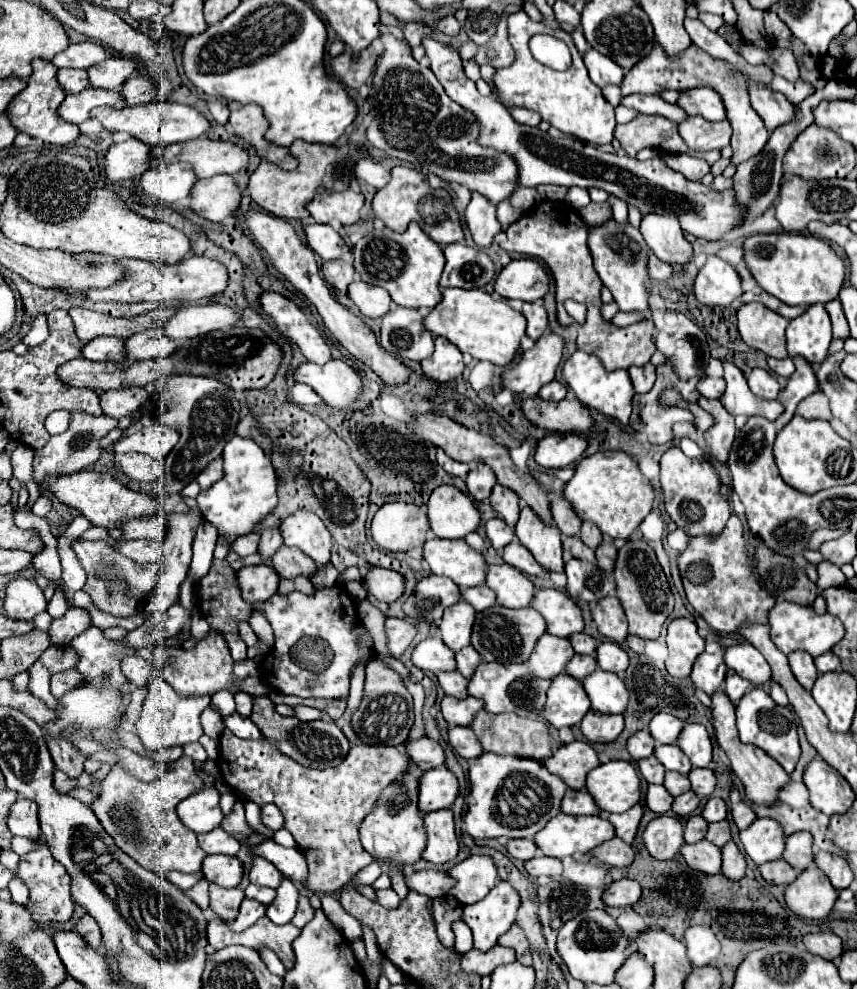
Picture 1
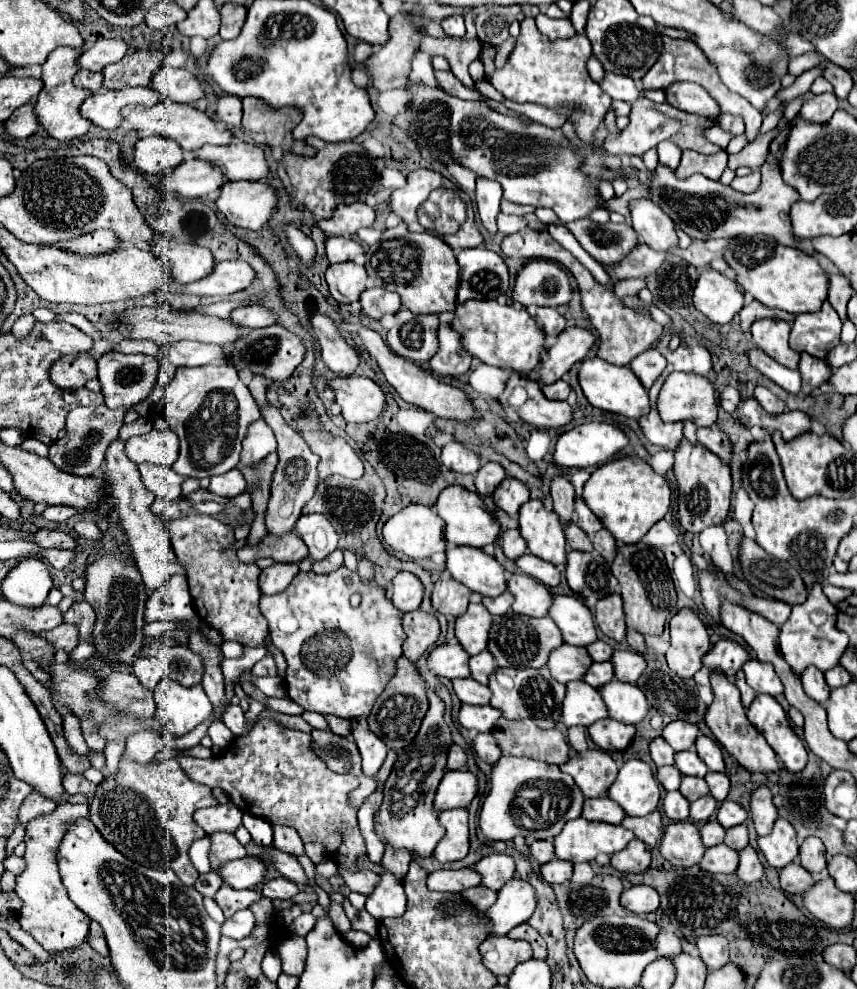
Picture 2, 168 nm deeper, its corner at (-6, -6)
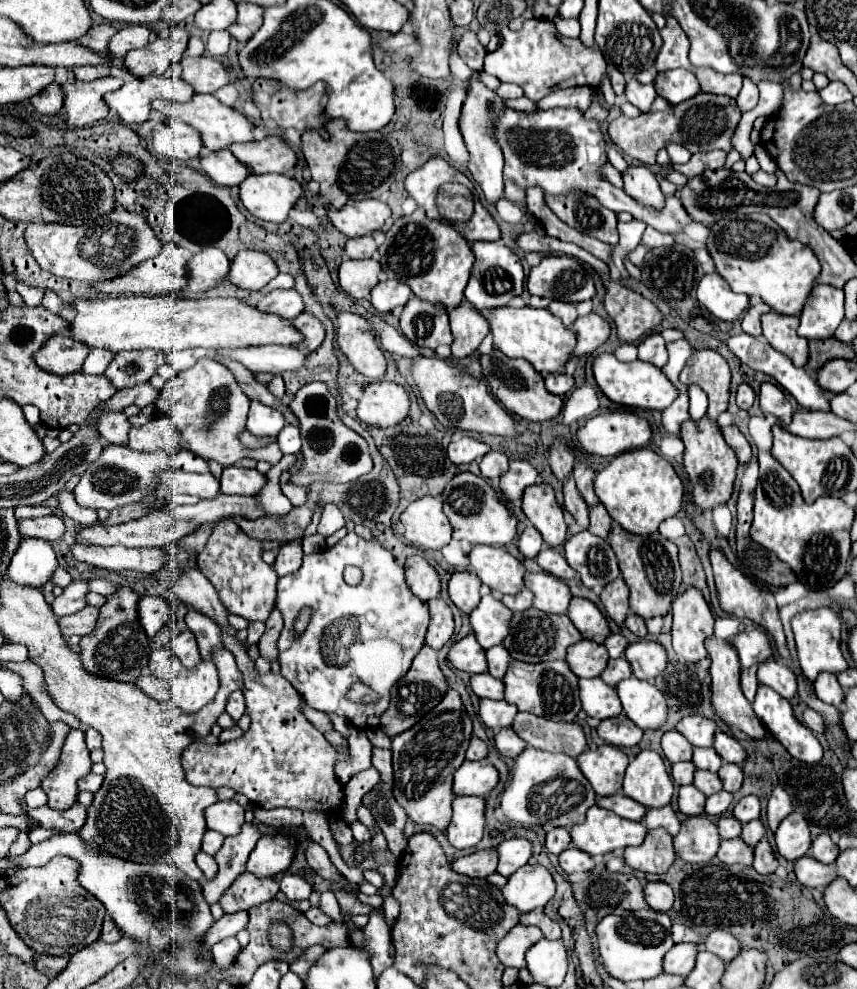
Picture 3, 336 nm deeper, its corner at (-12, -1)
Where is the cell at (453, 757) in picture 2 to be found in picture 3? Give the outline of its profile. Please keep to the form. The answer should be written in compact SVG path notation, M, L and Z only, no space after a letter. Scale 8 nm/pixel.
M473 737L469 743L469 749L467 749L467 759L479 761L479 759L485 759L485 755L487 755L487 745L481 739Z

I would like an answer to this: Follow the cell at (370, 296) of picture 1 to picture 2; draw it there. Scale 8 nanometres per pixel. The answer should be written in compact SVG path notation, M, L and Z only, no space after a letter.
M367 288L361 294L361 306L369 318L379 320L383 314L395 314L401 308L401 298L385 288Z

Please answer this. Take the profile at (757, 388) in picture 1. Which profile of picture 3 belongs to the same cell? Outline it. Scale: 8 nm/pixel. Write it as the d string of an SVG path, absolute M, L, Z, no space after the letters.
M763 383L761 391L759 391L759 403L761 403L763 413L775 415L783 423L791 421L793 409L791 409L791 403L787 401L787 397L785 397L781 387L777 387L773 383Z

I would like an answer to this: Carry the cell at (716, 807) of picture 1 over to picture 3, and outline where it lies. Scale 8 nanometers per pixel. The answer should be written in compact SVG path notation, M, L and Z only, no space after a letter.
M755 795L743 797L743 799L733 807L733 817L737 817L737 821L741 821L741 823L759 819L759 815L761 815L761 805L759 805L759 799L757 799Z

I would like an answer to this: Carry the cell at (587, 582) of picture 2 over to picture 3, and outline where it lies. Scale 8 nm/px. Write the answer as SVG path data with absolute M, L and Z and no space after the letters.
M581 531L565 541L565 559L589 589L601 589L617 579L619 565L609 541Z

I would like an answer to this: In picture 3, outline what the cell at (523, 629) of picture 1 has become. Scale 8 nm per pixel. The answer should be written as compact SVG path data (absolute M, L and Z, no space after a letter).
M531 607L527 611L513 615L509 635L503 639L503 647L517 661L541 663L541 661L565 659L567 647L577 643L579 639L581 639L581 633L573 627L573 623L569 621L567 615L549 615L549 613L543 613L543 611L537 611Z

